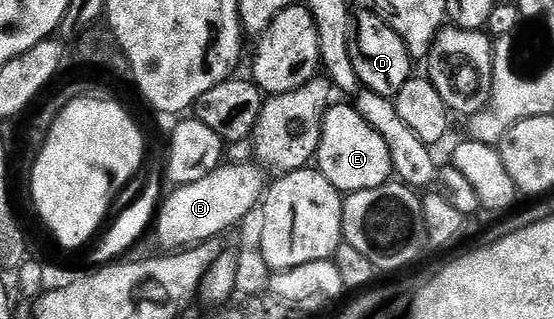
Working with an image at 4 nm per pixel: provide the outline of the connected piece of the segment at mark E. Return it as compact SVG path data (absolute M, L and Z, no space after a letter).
M331 103L322 119L322 133L318 143L316 167L336 186L336 190L349 194L356 190L372 190L391 183L394 167L388 142L380 138L377 130L358 113L357 107Z

